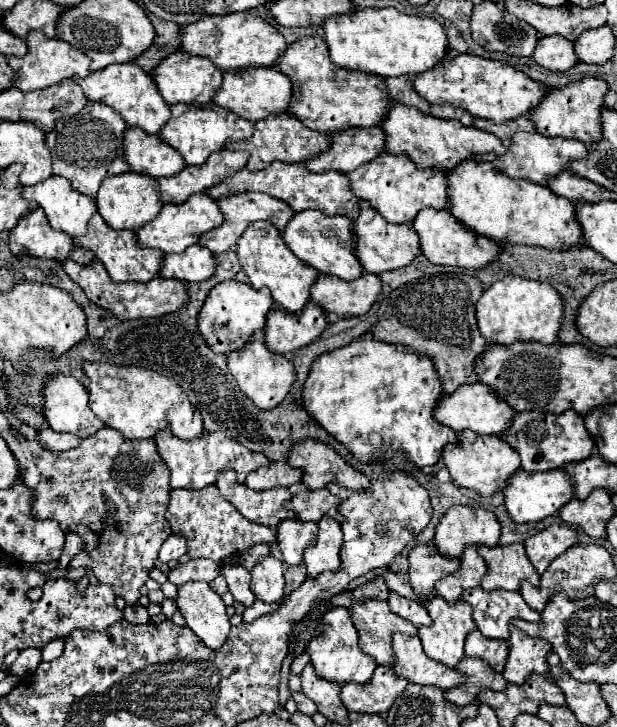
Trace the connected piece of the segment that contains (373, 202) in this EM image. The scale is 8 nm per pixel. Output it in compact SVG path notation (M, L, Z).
M382 152L376 160L370 160L368 164L348 172L352 192L370 202L370 206L380 212L388 222L392 224L412 224L416 214L422 208L436 208L436 210L448 210L448 180L444 172L432 170L420 170L408 160L408 156L392 156L388 152Z

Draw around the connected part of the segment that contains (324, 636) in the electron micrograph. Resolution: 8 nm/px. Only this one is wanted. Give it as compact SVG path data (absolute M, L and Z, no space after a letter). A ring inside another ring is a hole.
M346 608L328 610L322 616L322 626L318 630L318 636L314 636L310 644L306 646L306 652L310 654L312 664L316 668L316 674L320 678L332 680L332 682L338 682L338 684L344 684L344 682L366 684L372 678L372 672L376 668L376 660L360 650L358 634L356 634L356 628L354 628Z

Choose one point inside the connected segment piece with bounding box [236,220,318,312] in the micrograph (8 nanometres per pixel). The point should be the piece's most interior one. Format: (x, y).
(266, 260)

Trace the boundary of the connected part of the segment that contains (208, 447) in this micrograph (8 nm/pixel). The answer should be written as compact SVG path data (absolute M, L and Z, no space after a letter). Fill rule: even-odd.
M164 428L164 430L158 430L154 440L156 440L158 456L166 462L166 466L170 470L170 488L172 490L174 488L204 488L204 486L210 486L210 484L216 482L218 472L224 470L224 468L234 470L238 474L238 482L242 484L250 472L268 464L264 454L252 452L252 450L240 446L240 442L228 438L224 432L206 432L196 440L180 440L178 436L174 436L170 432L170 428Z

